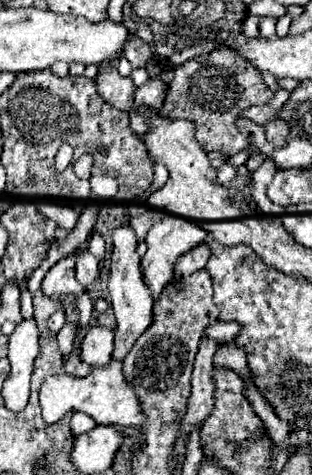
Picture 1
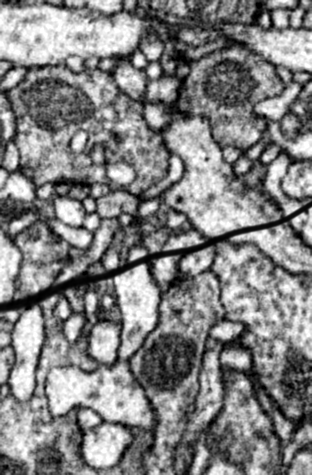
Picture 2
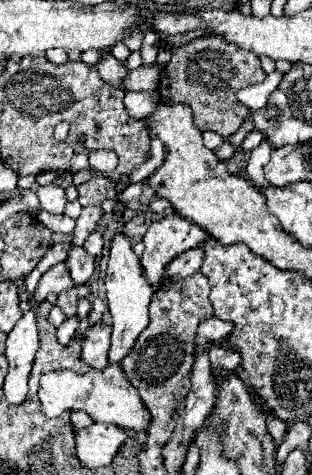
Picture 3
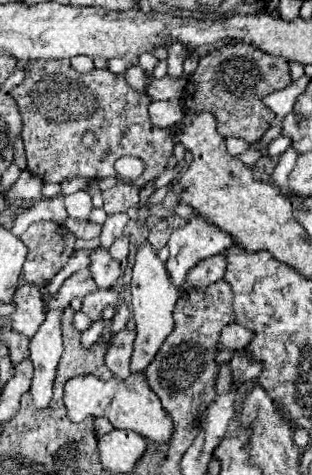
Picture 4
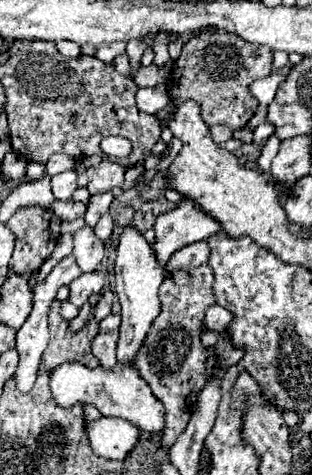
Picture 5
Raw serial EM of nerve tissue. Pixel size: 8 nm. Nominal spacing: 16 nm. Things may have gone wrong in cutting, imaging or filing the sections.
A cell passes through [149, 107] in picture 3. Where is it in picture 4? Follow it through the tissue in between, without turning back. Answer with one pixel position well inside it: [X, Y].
[163, 115]

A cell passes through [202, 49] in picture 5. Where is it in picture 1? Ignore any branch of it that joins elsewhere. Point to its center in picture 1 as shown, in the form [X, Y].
[212, 91]

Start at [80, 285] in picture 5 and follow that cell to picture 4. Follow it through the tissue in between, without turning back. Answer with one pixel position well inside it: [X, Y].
[95, 304]

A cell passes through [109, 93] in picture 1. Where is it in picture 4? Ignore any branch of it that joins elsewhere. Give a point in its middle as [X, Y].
[135, 77]

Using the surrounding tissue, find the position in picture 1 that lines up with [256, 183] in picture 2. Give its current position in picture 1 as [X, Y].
[242, 190]

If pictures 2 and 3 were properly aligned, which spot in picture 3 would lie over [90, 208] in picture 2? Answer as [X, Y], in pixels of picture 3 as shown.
[72, 195]

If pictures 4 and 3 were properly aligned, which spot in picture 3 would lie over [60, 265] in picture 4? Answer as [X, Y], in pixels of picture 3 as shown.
[37, 260]

